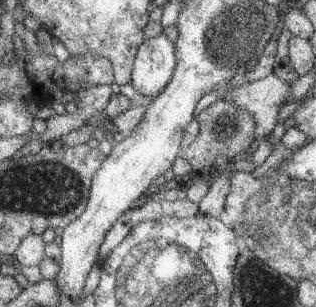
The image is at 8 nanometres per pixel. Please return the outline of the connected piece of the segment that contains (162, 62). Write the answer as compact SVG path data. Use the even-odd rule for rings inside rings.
M161 34L157 37L145 39L143 46L140 47L140 51L136 54L131 86L133 86L139 94L147 96L147 100L150 98L154 99L163 92L163 89L167 86L169 80L171 80L176 60L175 45L167 36Z

